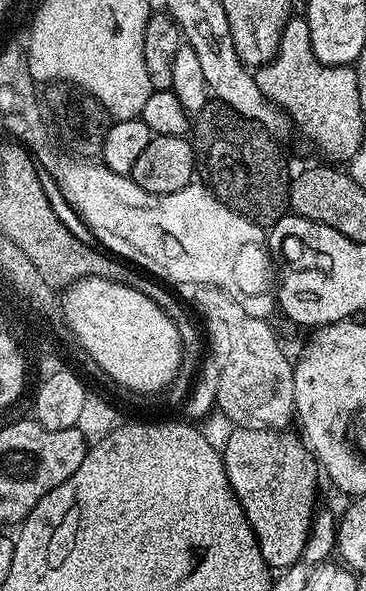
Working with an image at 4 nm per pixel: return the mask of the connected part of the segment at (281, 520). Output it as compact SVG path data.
M235 428L222 452L230 487L250 523L262 559L272 571L288 570L301 560L317 508L318 462L303 440L290 432Z

